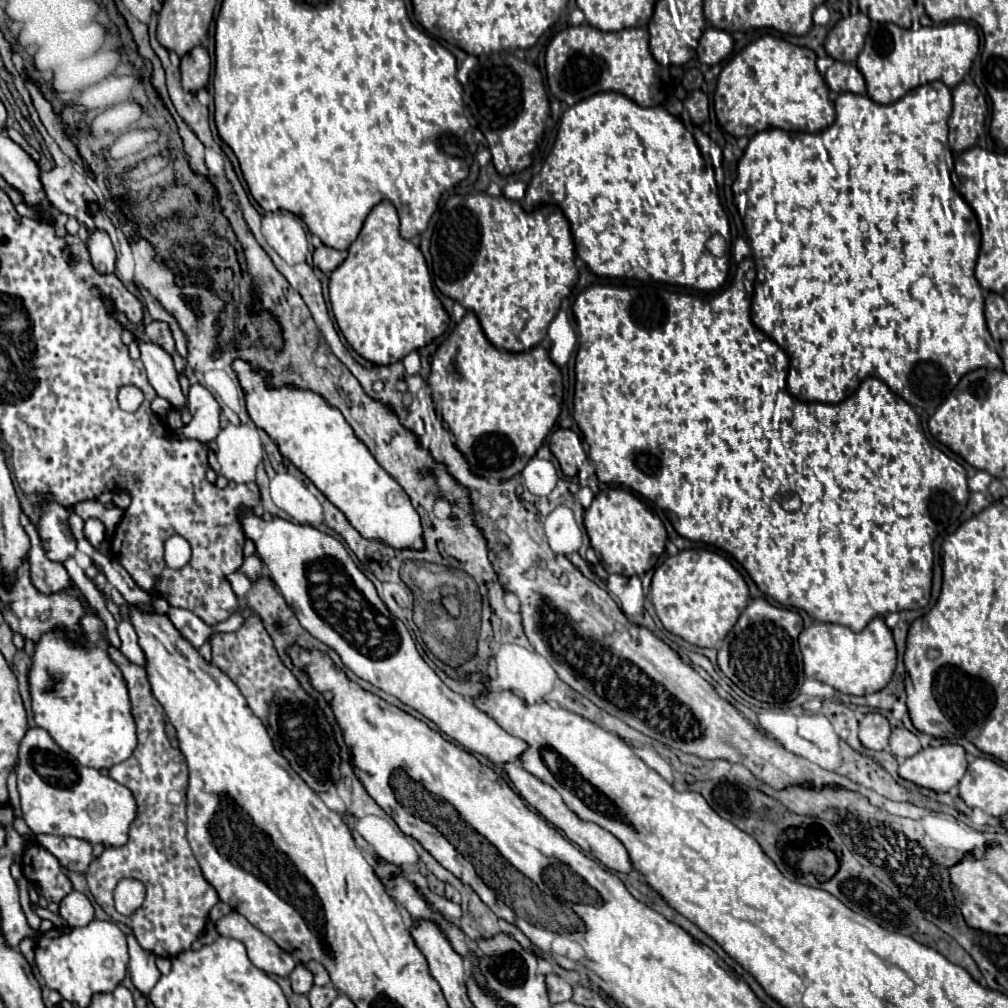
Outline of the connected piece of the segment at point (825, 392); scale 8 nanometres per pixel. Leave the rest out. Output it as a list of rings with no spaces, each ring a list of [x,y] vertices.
[[[929,82],[911,92],[893,104],[877,104],[869,96],[861,94],[839,94],[835,100],[837,118],[833,126],[817,132],[785,132],[785,130],[763,130],[749,140],[747,150],[737,165],[737,178],[732,185],[733,199],[738,210],[745,210],[743,223],[749,244],[753,248],[757,278],[755,294],[751,304],[753,324],[765,332],[773,342],[777,342],[789,356],[787,372],[787,392],[801,402],[823,402],[837,404],[849,396],[849,390],[861,380],[875,376],[883,380],[891,392],[901,396],[913,408],[923,408],[929,414],[949,396],[957,386],[961,376],[977,368],[1001,368],[1001,358],[995,352],[993,338],[985,324],[983,314],[983,294],[981,286],[975,280],[975,262],[981,244],[979,222],[967,200],[955,190],[951,182],[953,172],[953,154],[947,146],[947,118],[951,114],[951,90],[943,82]]]

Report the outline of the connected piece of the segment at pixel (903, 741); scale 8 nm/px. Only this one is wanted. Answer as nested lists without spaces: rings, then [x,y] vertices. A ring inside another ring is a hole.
[[[901,726],[901,728],[893,728],[889,738],[889,748],[895,758],[911,758],[921,750],[921,744],[913,732]]]

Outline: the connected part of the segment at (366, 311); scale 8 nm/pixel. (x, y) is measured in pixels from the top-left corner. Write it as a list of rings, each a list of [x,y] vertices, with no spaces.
[[[381,202],[369,212],[347,260],[331,272],[329,298],[349,346],[379,366],[403,360],[409,352],[439,338],[449,326],[449,314],[433,292],[427,262],[417,246],[401,238],[399,216],[391,202]]]

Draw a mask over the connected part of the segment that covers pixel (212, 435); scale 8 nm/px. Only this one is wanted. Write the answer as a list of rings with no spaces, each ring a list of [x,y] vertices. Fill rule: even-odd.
[[[199,382],[191,384],[189,388],[189,412],[191,412],[191,422],[183,428],[185,438],[195,438],[203,444],[209,444],[217,438],[219,434],[219,404],[215,396],[201,386]]]

